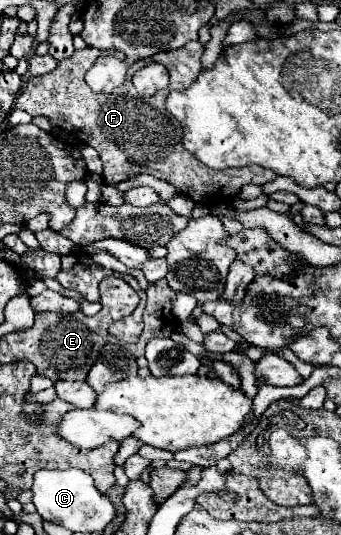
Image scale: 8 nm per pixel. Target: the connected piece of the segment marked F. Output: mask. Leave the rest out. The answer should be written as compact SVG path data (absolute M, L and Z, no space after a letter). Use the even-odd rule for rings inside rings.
M190 41L182 49L163 51L136 61L128 69L126 81L122 87L114 89L114 93L98 95L86 89L84 73L94 65L94 61L104 55L100 49L86 47L82 51L74 51L72 57L58 63L58 69L54 73L48 73L46 77L26 77L26 83L22 87L22 93L16 99L16 107L34 115L44 115L54 127L76 135L86 145L94 147L104 163L104 181L114 185L124 181L128 175L138 173L150 173L162 181L168 181L174 185L182 195L190 197L196 203L202 203L208 207L228 203L236 197L242 185L254 183L262 185L272 179L276 179L276 173L270 173L268 169L262 169L258 165L240 167L240 169L210 169L202 165L190 151L182 145L182 127L178 121L166 111L166 95L170 91L182 91L192 85L192 81L200 73L200 57L202 57L204 45L200 41ZM158 62L165 65L170 73L170 85L164 91L154 93L148 99L140 99L138 93L132 87L132 73L138 71L142 65Z

